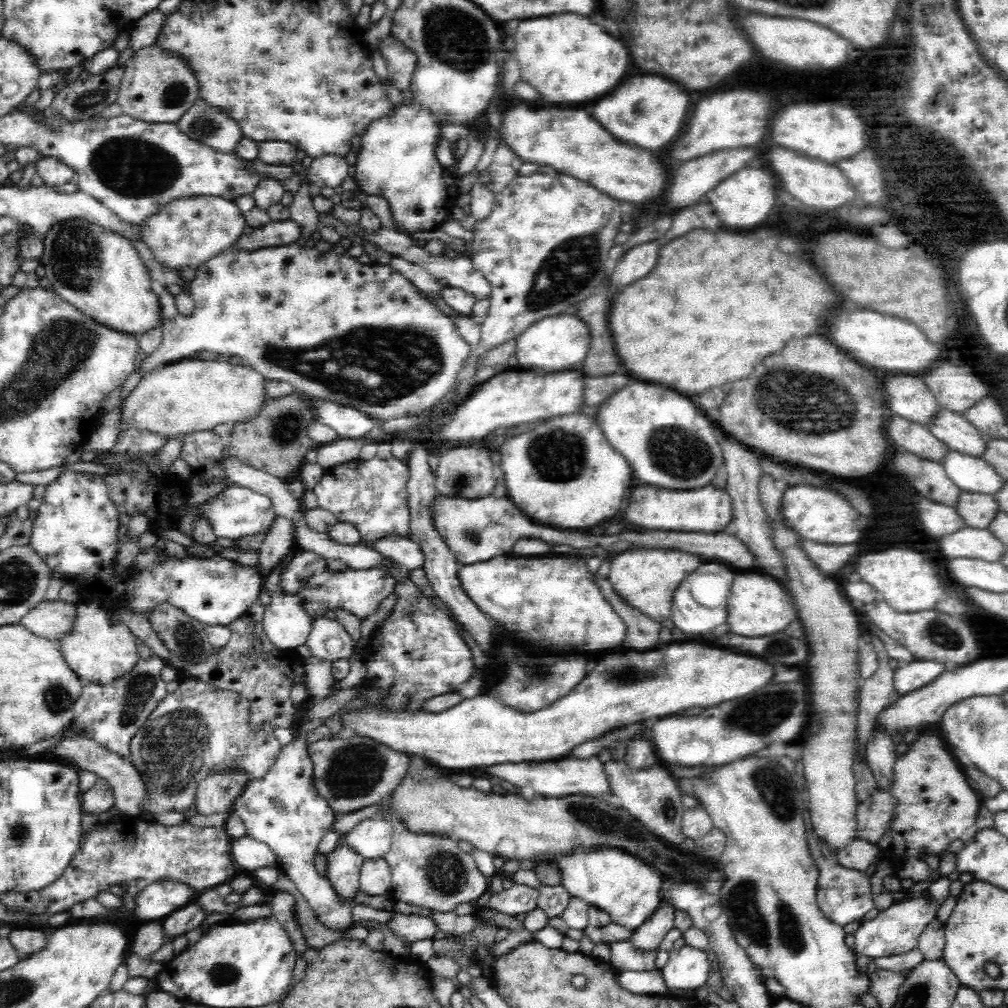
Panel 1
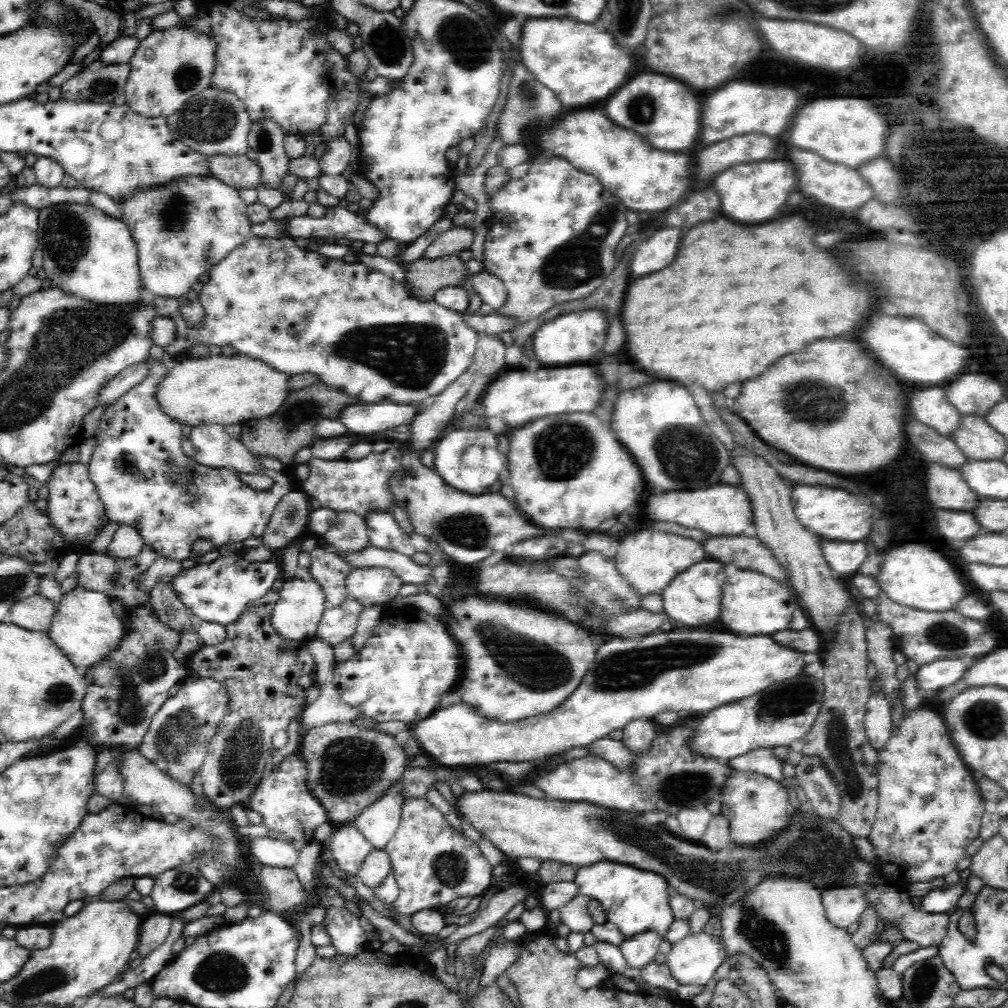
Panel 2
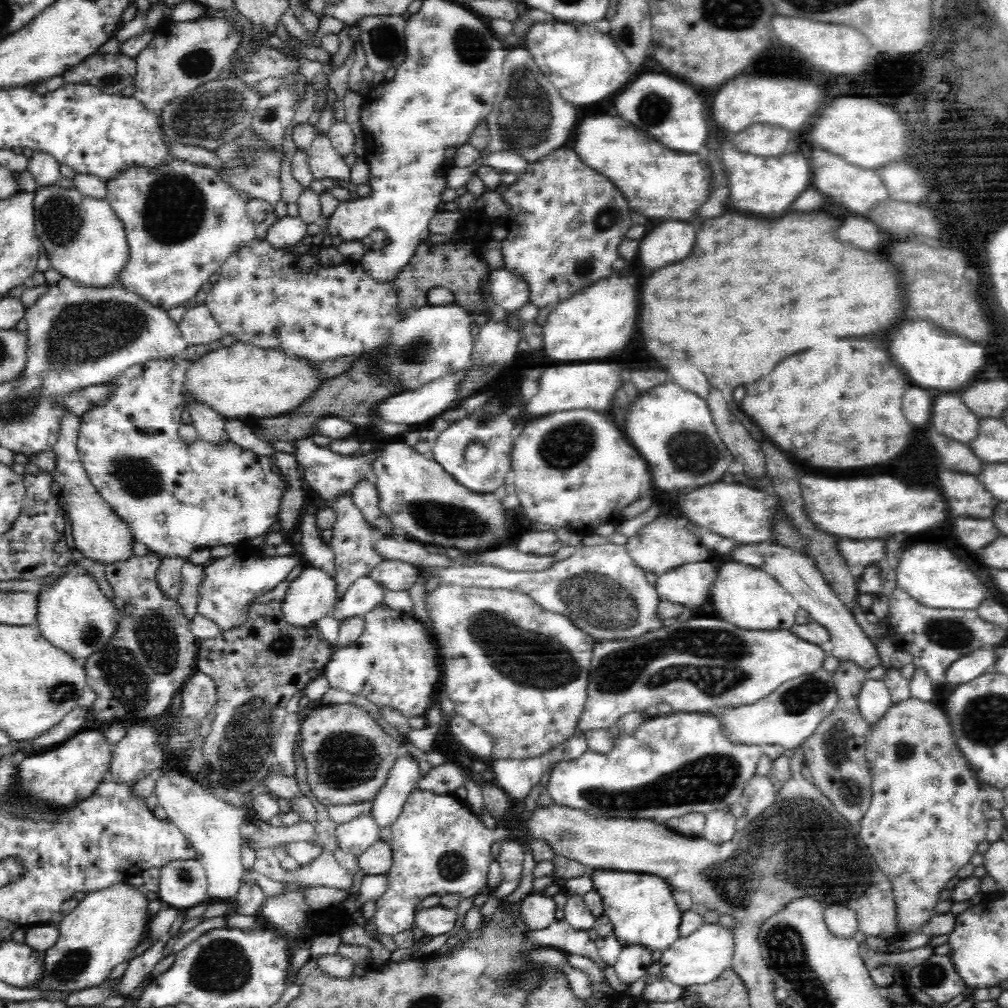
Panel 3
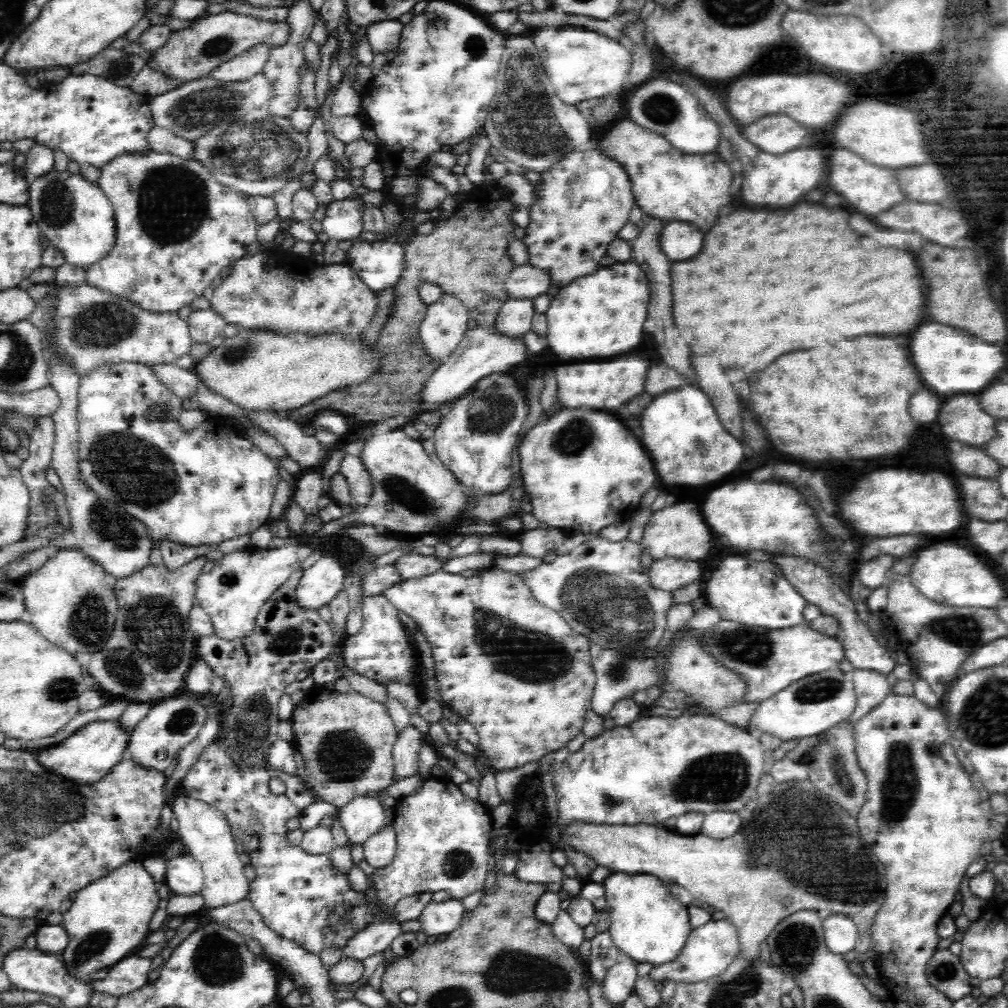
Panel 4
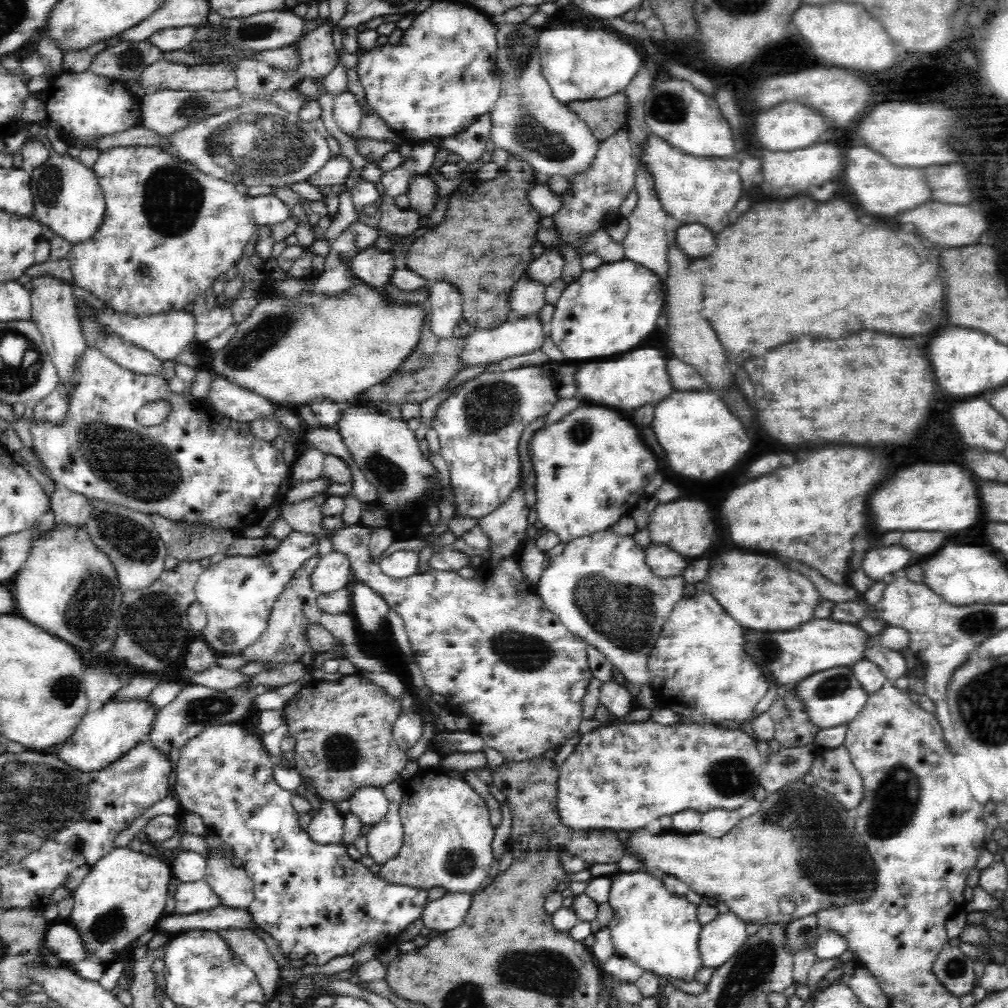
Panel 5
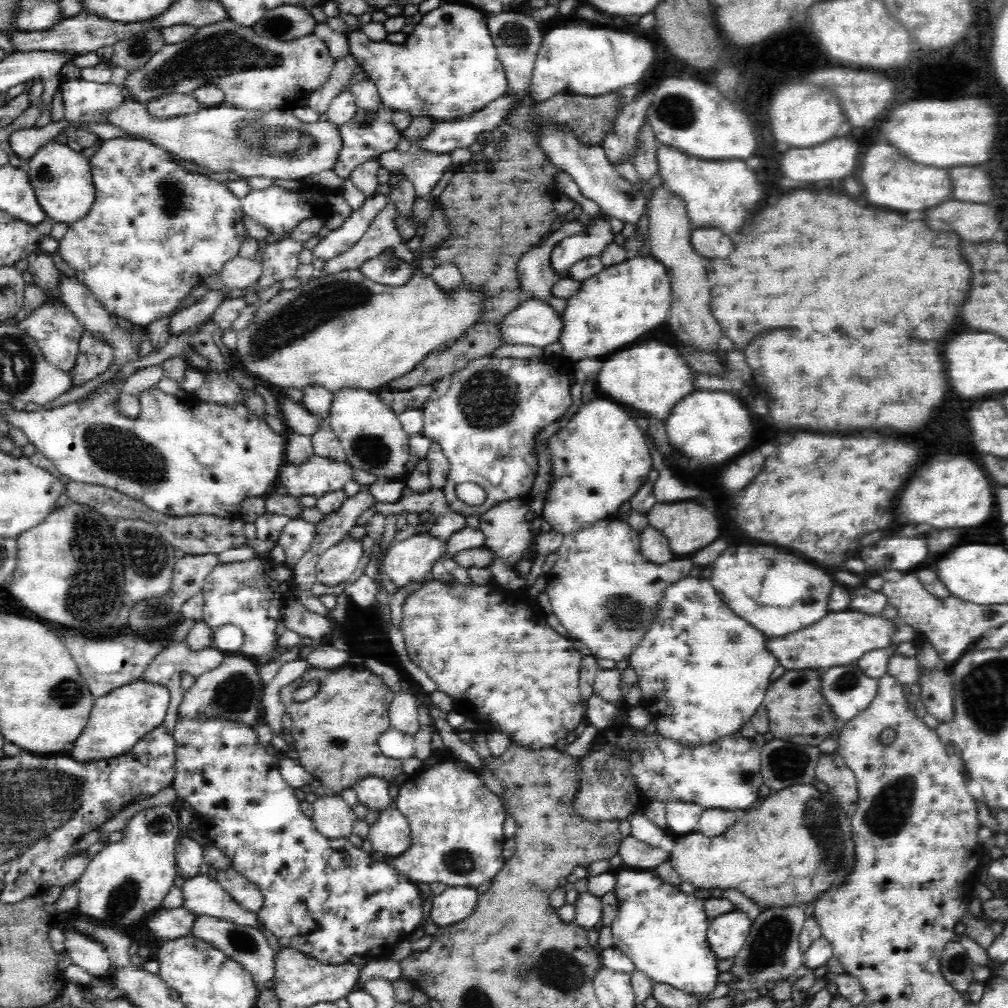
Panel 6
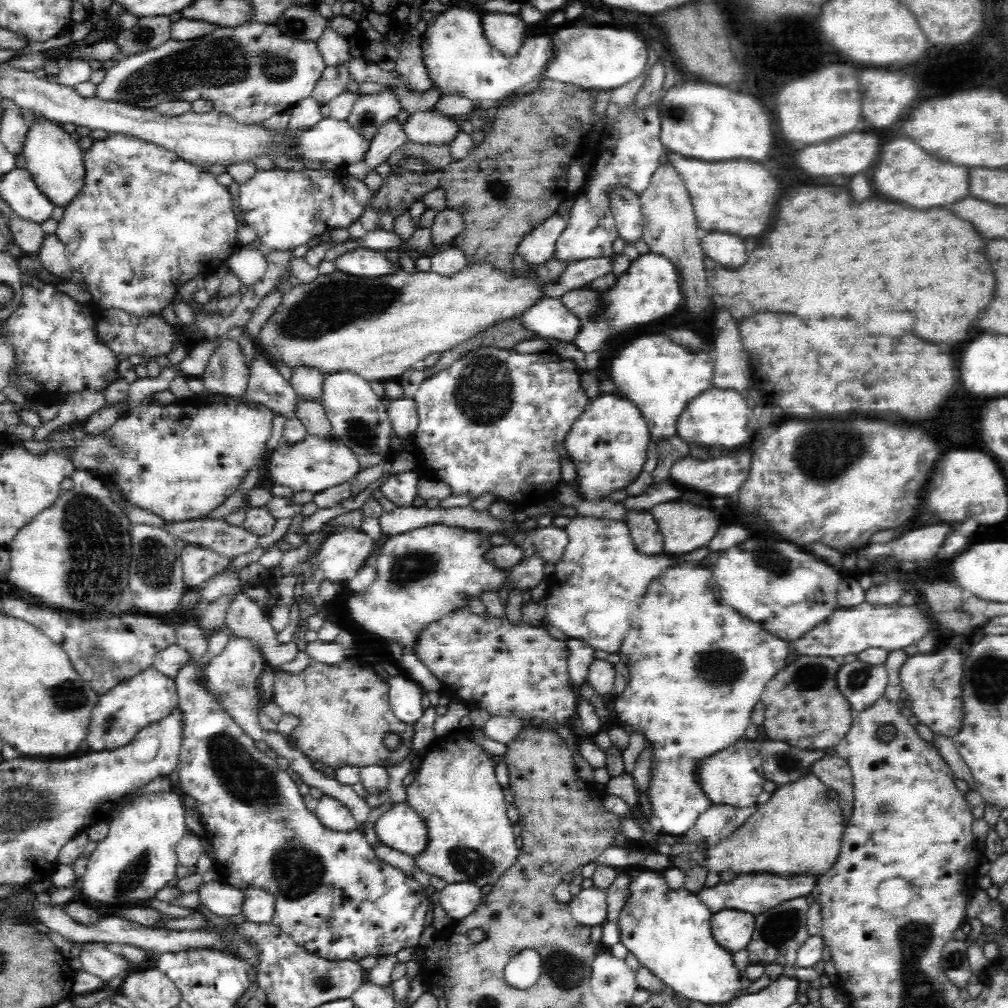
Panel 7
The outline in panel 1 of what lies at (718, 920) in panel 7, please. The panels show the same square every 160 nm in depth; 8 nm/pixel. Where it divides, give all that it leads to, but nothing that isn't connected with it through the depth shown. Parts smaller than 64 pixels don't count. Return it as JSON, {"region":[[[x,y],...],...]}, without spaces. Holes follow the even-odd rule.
{"region":[[[690,945],[670,951],[666,964],[661,968],[667,988],[682,992],[696,991],[700,988],[706,983],[710,972],[706,956],[704,951]]]}

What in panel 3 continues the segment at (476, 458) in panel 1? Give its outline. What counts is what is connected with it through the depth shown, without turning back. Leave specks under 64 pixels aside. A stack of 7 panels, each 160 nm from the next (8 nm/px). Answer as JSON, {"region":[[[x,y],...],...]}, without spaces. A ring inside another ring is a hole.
{"region":[[[490,402],[488,406],[472,411],[470,416],[450,424],[450,428],[446,428],[444,432],[437,433],[432,458],[442,465],[442,468],[450,473],[458,484],[462,484],[473,493],[493,493],[511,476],[510,452],[514,444],[512,442],[514,427],[512,418],[506,414],[504,404]],[[471,442],[484,442],[486,446],[486,454],[476,463],[468,463],[464,459],[464,448]]]}

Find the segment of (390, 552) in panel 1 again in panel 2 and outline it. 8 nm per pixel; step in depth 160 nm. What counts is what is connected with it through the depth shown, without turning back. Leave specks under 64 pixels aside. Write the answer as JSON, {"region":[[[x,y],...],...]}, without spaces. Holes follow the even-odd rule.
{"region":[[[372,511],[367,516],[368,541],[376,548],[398,552],[410,559],[417,552],[404,532],[394,520],[392,513]]]}

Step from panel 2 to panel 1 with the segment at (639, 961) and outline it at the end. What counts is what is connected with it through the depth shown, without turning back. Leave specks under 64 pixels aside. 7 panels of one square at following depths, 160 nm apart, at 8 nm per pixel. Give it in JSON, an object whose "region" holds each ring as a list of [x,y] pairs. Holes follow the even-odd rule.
{"region":[[[660,904],[654,913],[634,930],[629,941],[638,950],[655,950],[667,932],[675,927],[675,908],[672,904]]]}

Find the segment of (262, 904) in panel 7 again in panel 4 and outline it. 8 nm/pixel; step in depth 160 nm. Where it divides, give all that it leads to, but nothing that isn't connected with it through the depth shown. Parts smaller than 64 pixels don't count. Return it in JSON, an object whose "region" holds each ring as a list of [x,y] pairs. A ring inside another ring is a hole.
{"region":[[[179,790],[171,796],[168,802],[172,814],[179,824],[178,835],[186,846],[186,852],[194,857],[203,868],[202,898],[206,909],[228,906],[242,900],[249,894],[249,880],[246,879],[245,864],[240,860],[240,852],[232,835],[232,828],[227,824],[225,814],[219,812],[211,804],[202,803],[183,794]]]}

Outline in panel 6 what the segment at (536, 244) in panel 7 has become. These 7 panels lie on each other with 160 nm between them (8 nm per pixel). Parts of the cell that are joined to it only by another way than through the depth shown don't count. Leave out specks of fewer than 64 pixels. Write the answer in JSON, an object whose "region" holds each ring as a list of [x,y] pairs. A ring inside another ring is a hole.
{"region":[[[580,220],[565,222],[559,230],[550,232],[551,235],[546,235],[534,248],[521,256],[517,264],[518,287],[521,294],[528,295],[527,300],[549,300],[551,288],[559,277],[550,267],[550,250],[554,248],[554,244],[582,229],[584,225]]]}

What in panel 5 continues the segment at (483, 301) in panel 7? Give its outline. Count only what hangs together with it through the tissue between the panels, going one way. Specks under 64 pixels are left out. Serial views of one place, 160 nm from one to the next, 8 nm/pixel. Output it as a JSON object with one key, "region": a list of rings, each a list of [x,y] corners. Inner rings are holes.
{"region":[[[356,276],[351,287],[340,297],[322,293],[304,293],[297,299],[266,296],[237,326],[228,343],[212,352],[204,367],[282,408],[295,410],[298,406],[324,399],[342,402],[362,395],[374,384],[380,384],[393,375],[416,348],[420,340],[420,326],[422,322],[427,324],[428,316],[429,312],[419,304],[388,303],[380,289],[362,283]]]}

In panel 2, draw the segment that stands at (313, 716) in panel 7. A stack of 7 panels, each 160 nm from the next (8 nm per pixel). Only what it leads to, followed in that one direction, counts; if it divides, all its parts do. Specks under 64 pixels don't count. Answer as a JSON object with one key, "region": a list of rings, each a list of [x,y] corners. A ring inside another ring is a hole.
{"region":[[[328,723],[303,731],[300,737],[301,753],[307,764],[307,786],[312,794],[326,809],[327,817],[333,824],[348,824],[367,806],[379,799],[398,781],[403,772],[409,768],[403,746],[398,745],[394,736],[346,723]]]}

